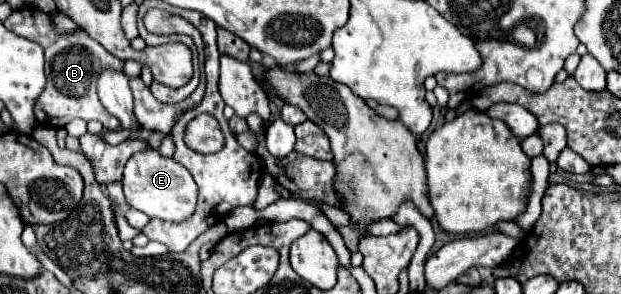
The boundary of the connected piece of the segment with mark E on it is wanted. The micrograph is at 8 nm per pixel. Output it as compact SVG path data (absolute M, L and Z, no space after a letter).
M148 146L144 150L146 152L136 152L126 162L124 178L122 178L126 202L132 208L148 214L150 218L160 218L170 222L188 220L196 212L196 202L198 202L198 186L194 178L182 164L162 156L156 148Z

